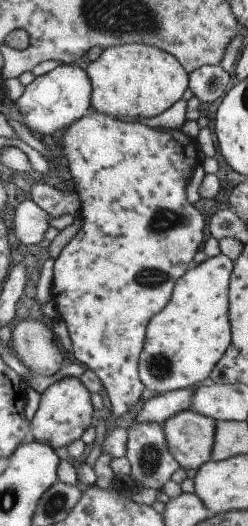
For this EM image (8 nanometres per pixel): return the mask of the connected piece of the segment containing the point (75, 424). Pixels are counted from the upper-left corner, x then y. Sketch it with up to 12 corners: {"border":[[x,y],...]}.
{"border":[[65,376],[40,393],[30,420],[53,450],[91,425],[89,391]]}

